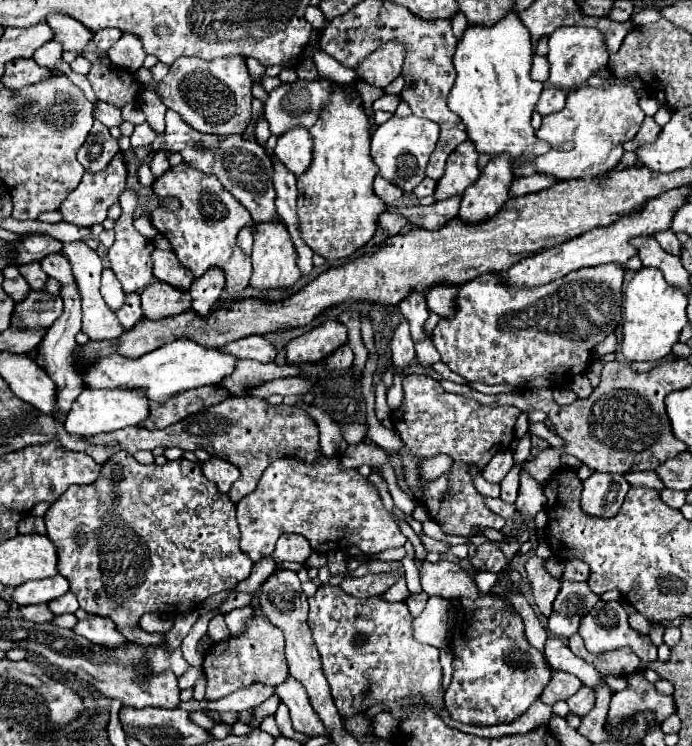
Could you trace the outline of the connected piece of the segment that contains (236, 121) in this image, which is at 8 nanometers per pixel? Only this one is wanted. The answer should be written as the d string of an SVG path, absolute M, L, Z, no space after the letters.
M182 57L172 63L170 73L160 81L158 95L162 103L176 111L190 127L214 135L242 135L252 119L252 79L244 57L222 57L204 61L198 57Z

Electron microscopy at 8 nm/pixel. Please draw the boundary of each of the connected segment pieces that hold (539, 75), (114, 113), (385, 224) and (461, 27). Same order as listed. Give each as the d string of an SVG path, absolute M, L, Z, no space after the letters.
M534 55L534 63L532 63L532 77L538 81L546 81L548 79L548 61L542 55Z
M96 101L94 103L94 117L98 121L102 121L106 127L118 127L122 123L122 115L120 115L120 109L112 103L106 103L106 101Z
M382 213L382 215L378 217L378 227L384 229L386 233L390 233L390 235L400 233L400 229L402 229L406 223L408 223L408 221L406 221L402 215L394 215L394 213Z
M459 11L452 18L451 25L452 25L453 33L458 40L462 36L462 33L464 33L468 25L468 22L465 15L461 11Z

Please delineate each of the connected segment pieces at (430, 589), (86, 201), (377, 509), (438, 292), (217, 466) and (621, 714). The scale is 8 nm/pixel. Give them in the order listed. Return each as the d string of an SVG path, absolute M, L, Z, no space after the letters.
M422 559L416 563L424 593L446 595L446 599L460 603L458 607L462 611L470 611L460 619L466 623L458 623L450 639L454 651L454 673L444 695L446 711L454 721L470 725L512 723L536 697L540 697L552 673L546 667L542 653L526 641L522 617L514 611L506 611L502 599L478 595L472 577L460 565L448 559L436 563Z
M116 153L114 159L108 163L108 167L98 171L98 173L84 171L84 177L82 177L80 185L62 203L60 211L64 215L64 221L74 223L78 227L92 227L96 223L102 223L106 219L108 207L118 203L118 195L126 189L126 177L128 177L128 169L126 169L124 153Z
M320 453L320 457L312 463L306 463L304 459L298 459L294 455L278 457L262 473L258 487L236 503L236 509L242 533L242 551L246 551L252 557L252 561L272 555L274 545L282 533L304 535L316 553L346 551L350 547L358 547L360 551L370 555L390 547L402 547L406 543L406 537L402 535L400 527L392 521L390 513L384 509L378 491L368 483L368 479L362 477L356 469L342 469L340 457L326 457L324 453Z
M438 285L438 287L434 287L426 295L426 301L428 301L430 311L436 311L440 317L452 315L454 313L456 291L458 291L458 287L452 287L452 285Z
M212 457L208 463L202 465L202 473L206 475L206 479L210 479L212 483L216 483L218 491L220 493L228 493L232 483L240 477L240 469L234 467L232 463L224 461L224 459L218 459L218 457Z
M642 673L628 675L628 687L620 693L614 693L612 707L606 717L608 729L618 729L634 723L634 715L640 711L652 711L656 721L662 723L676 711L674 697L660 695L652 683L644 681Z

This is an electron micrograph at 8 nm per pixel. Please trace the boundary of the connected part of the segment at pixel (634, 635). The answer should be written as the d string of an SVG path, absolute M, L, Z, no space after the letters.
M598 601L594 611L590 611L586 615L586 619L582 619L582 627L578 631L584 639L584 645L586 649L590 649L592 653L606 653L606 651L614 651L614 649L632 649L640 661L648 663L648 661L656 661L658 659L658 653L656 653L656 645L648 639L648 635L642 635L640 631L634 631L630 625L628 625L628 615L622 607L622 603L616 603L616 601L610 601L610 603L604 603L604 601Z

